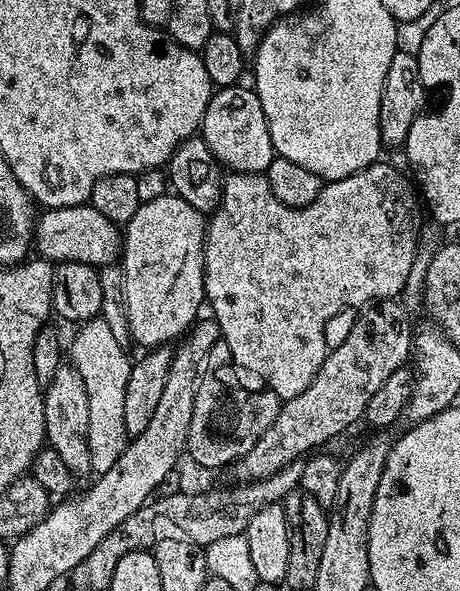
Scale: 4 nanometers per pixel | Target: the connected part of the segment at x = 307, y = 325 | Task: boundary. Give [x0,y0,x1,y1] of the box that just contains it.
[205,163,419,402]

